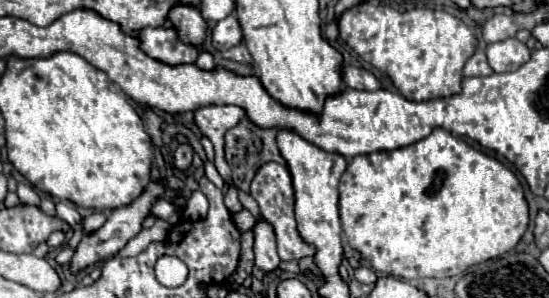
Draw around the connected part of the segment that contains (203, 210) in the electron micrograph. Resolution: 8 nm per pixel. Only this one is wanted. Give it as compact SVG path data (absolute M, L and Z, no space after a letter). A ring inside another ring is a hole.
M198 190L198 192L194 192L192 198L188 200L182 216L184 216L184 220L192 220L192 222L194 222L194 220L206 218L206 214L208 214L208 200L206 200L206 196Z

